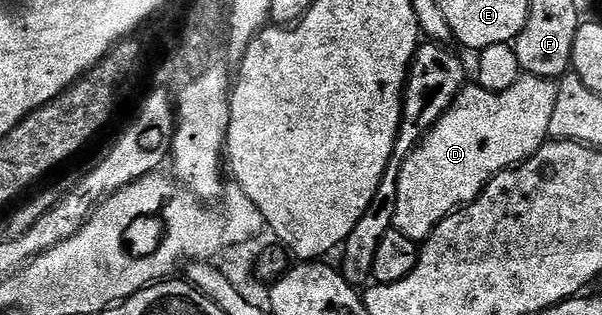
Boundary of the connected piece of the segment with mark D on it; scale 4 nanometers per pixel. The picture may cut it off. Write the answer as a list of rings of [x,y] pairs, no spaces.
[[[525,74],[518,79],[516,86],[508,86],[508,90],[504,90],[503,92],[489,92],[488,90],[484,90],[476,82],[467,83],[454,101],[450,103],[449,110],[438,119],[436,126],[432,126],[432,130],[415,146],[412,154],[408,154],[408,158],[400,170],[400,178],[398,179],[398,189],[396,190],[396,218],[394,219],[393,231],[404,234],[408,238],[415,240],[415,242],[425,241],[426,237],[430,235],[430,231],[445,216],[449,216],[451,212],[473,202],[485,190],[493,176],[498,176],[508,168],[517,168],[529,156],[539,152],[543,144],[547,143],[550,134],[548,122],[552,122],[552,109],[556,106],[557,93],[558,85],[555,81],[549,80],[548,78],[540,78],[539,76],[527,76]]]

